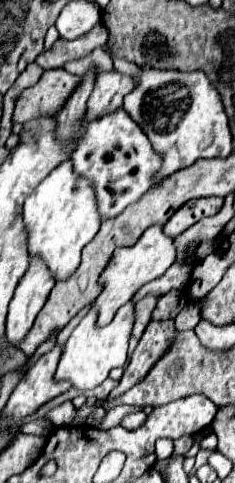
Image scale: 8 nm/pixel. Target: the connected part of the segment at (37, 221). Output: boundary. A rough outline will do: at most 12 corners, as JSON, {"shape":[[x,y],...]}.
{"shape":[[58,164],[26,198],[30,256],[56,280],[102,220],[92,184]]}

